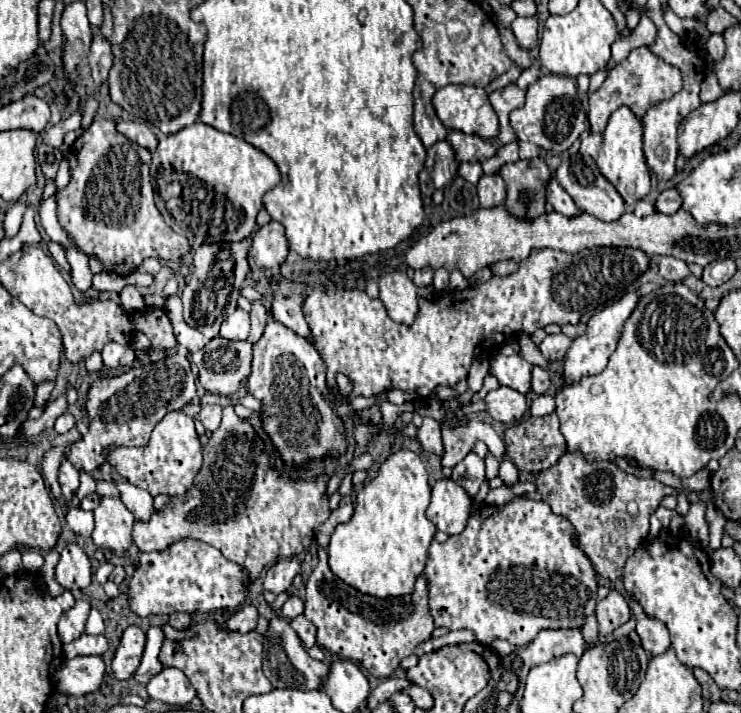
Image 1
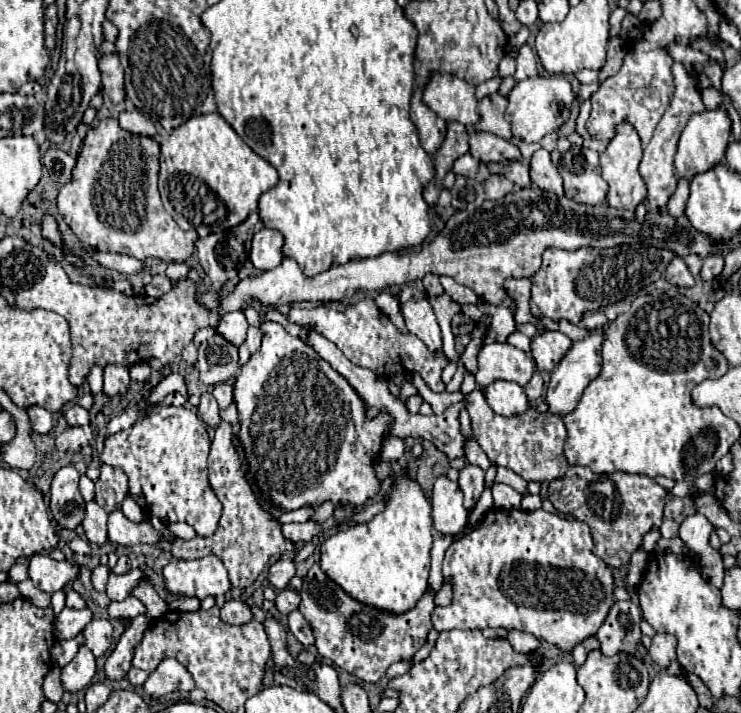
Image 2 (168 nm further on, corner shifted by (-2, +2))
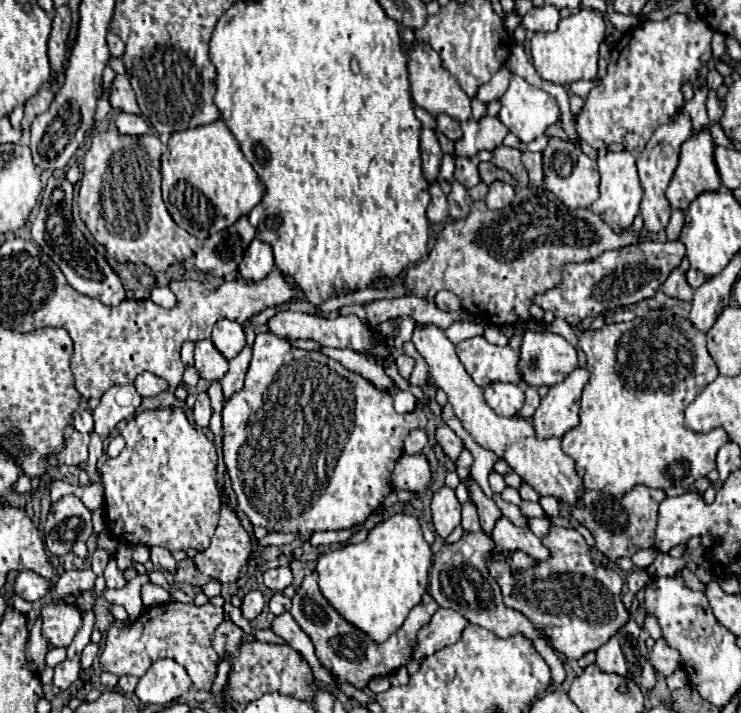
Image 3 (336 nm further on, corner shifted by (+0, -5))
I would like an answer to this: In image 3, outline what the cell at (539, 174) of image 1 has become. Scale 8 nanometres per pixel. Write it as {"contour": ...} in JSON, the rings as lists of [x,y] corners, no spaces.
{"contour":[[[480,162],[480,178],[482,178],[482,182],[486,182],[486,184],[492,184],[494,180],[502,180],[502,182],[512,184],[512,186],[516,184],[516,180],[514,180],[506,170],[494,168],[492,162]]]}

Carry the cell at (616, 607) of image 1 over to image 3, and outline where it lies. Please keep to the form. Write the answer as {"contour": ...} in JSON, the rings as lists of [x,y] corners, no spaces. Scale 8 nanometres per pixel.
{"contour":[[[630,618],[606,644],[596,650],[596,666],[602,672],[616,672],[634,680],[642,692],[654,688],[656,672],[648,662],[644,640],[644,630],[634,618]]]}

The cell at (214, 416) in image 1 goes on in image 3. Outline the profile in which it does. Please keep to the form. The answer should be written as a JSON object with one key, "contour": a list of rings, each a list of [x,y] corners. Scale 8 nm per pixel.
{"contour":[[[198,394],[196,404],[194,404],[194,422],[200,428],[206,428],[212,416],[212,406],[210,406],[210,398],[208,394]]]}

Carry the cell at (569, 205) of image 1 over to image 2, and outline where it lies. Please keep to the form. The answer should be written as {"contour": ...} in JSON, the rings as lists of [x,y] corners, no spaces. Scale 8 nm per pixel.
{"contour":[[[542,147],[538,151],[534,151],[534,155],[530,159],[530,177],[532,177],[532,183],[536,183],[540,189],[546,189],[546,191],[552,191],[558,195],[564,193],[562,177],[558,175],[558,171],[554,169],[554,165],[550,161],[550,153]]]}

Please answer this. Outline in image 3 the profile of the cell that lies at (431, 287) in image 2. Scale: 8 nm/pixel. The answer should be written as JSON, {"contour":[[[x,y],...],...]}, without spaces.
{"contour":[[[448,290],[438,292],[438,294],[434,296],[434,302],[436,302],[436,306],[442,308],[442,310],[458,310],[458,308],[460,308],[460,300],[456,298],[456,294],[452,294],[452,292],[448,292]]]}

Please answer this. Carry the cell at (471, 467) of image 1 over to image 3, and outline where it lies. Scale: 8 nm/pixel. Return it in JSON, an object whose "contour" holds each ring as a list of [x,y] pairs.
{"contour":[[[472,500],[462,504],[462,528],[466,532],[476,532],[480,530],[480,522],[478,522],[478,510],[476,504],[472,504]]]}

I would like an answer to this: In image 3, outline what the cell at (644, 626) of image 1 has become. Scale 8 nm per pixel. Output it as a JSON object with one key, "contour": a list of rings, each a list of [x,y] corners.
{"contour":[[[662,638],[654,644],[652,652],[650,652],[650,664],[656,668],[658,674],[668,676],[672,674],[676,668],[680,668],[680,654],[670,648]]]}

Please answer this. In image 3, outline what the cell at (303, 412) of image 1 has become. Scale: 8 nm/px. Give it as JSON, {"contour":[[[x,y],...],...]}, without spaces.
{"contour":[[[260,332],[256,334],[254,342],[254,356],[246,374],[244,388],[232,396],[224,404],[222,410],[222,422],[224,422],[224,462],[226,470],[232,480],[232,488],[238,498],[238,510],[242,510],[252,526],[264,526],[270,532],[300,532],[300,534],[312,534],[320,530],[340,530],[340,528],[350,528],[358,522],[364,522],[372,510],[392,492],[390,486],[390,472],[394,470],[396,460],[402,456],[402,442],[408,436],[410,430],[414,428],[424,428],[426,426],[426,412],[424,410],[412,410],[408,414],[398,414],[392,406],[392,394],[378,390],[374,384],[370,384],[366,378],[360,374],[354,374],[346,368],[342,368],[340,362],[320,354],[320,352],[310,352],[310,350],[300,350],[294,348],[288,340],[278,338],[272,332]]]}

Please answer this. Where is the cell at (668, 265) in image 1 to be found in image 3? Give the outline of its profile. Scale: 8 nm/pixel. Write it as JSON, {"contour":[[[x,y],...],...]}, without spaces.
{"contour":[[[676,268],[672,270],[672,274],[668,276],[668,280],[662,284],[662,292],[672,296],[672,298],[678,298],[678,300],[686,300],[686,302],[692,302],[692,296],[694,296],[694,290],[690,288],[686,276]]]}

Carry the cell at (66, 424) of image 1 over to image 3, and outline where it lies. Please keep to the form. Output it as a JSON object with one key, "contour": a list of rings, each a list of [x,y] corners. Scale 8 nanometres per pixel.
{"contour":[[[78,410],[78,412],[74,412],[72,426],[74,426],[78,432],[82,432],[82,434],[92,432],[92,428],[94,428],[94,418],[92,418],[92,412],[90,412],[90,410]]]}

